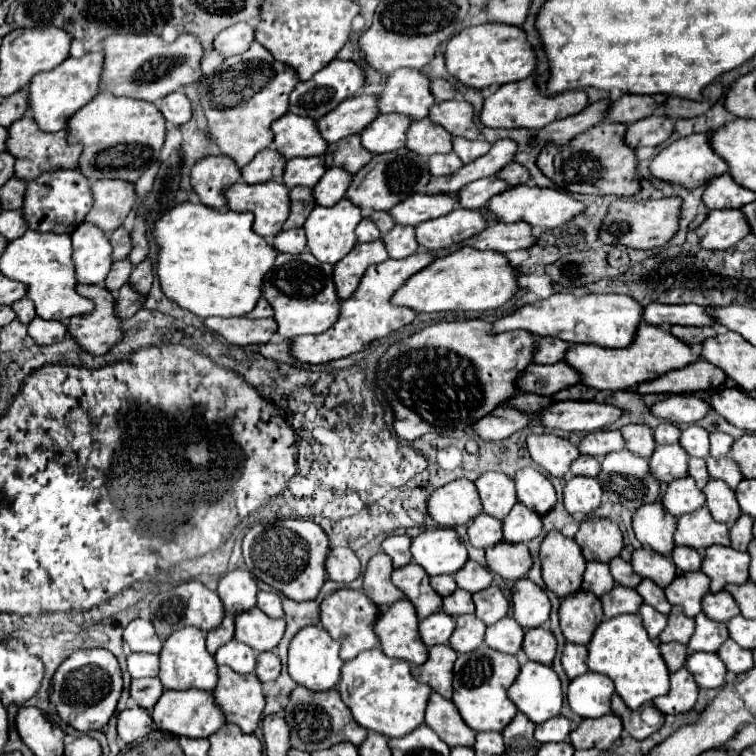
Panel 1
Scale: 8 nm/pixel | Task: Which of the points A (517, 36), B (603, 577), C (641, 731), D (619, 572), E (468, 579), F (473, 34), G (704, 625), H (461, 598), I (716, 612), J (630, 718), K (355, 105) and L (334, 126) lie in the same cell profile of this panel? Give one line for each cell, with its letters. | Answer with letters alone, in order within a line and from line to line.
A F
B
C J
D
E
G
H
I
K L

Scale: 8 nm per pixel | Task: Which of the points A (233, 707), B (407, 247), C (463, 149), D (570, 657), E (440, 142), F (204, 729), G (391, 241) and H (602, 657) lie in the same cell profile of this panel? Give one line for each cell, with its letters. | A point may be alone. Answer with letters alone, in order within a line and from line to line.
A
B G
C
D
E
F
H

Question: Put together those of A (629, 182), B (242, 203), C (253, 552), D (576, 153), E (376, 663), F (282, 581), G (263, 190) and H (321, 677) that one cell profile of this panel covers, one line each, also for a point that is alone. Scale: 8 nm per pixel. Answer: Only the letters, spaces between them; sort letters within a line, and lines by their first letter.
A D
B G
C F
E
H

